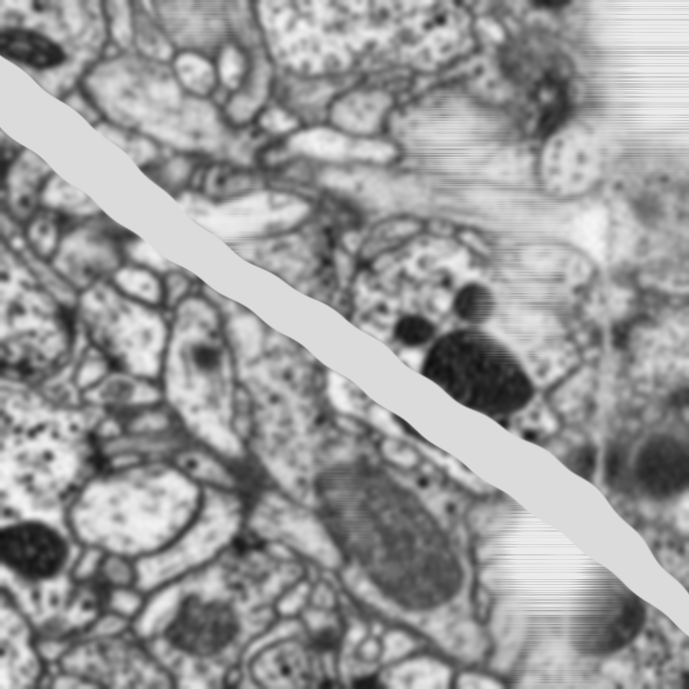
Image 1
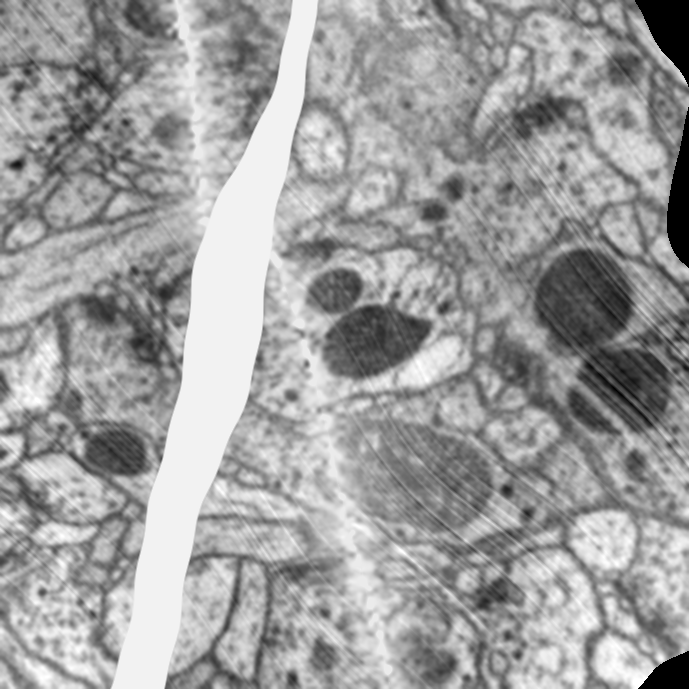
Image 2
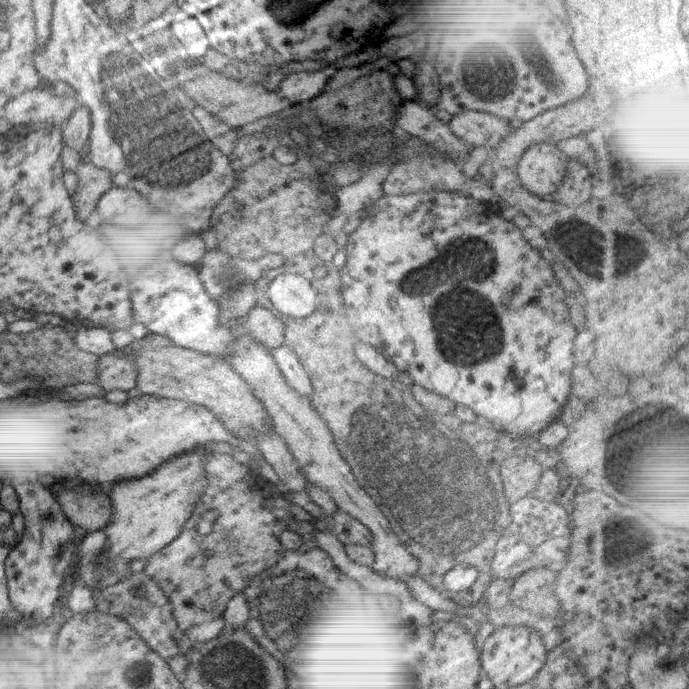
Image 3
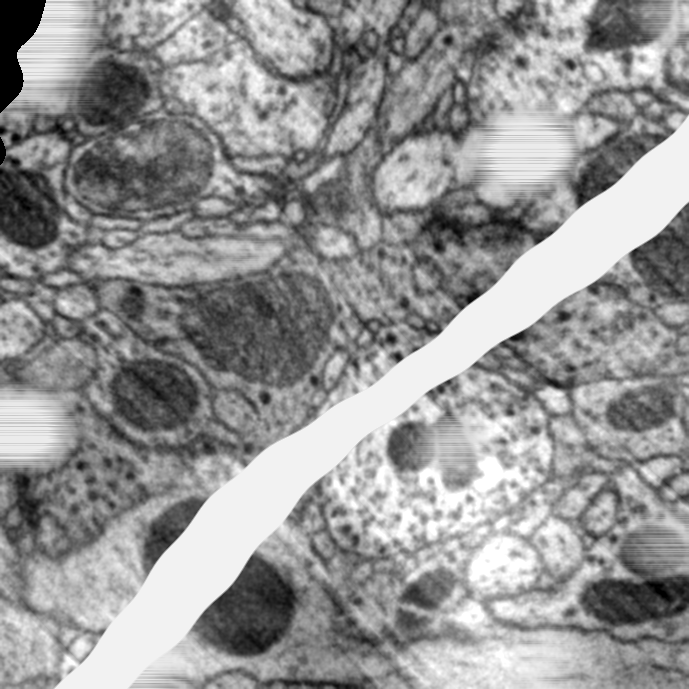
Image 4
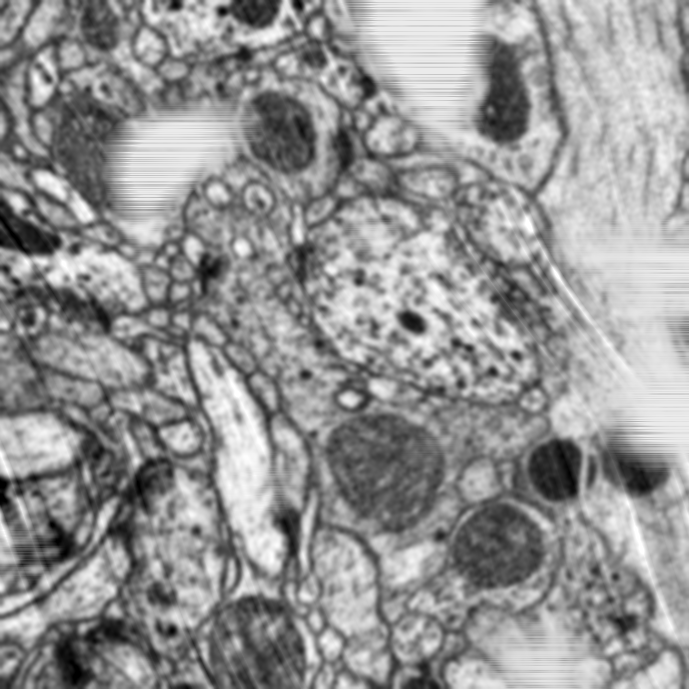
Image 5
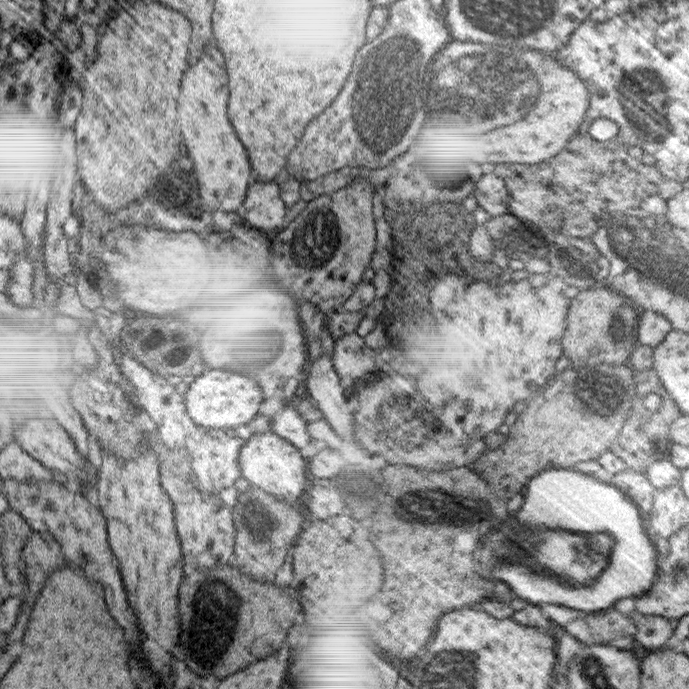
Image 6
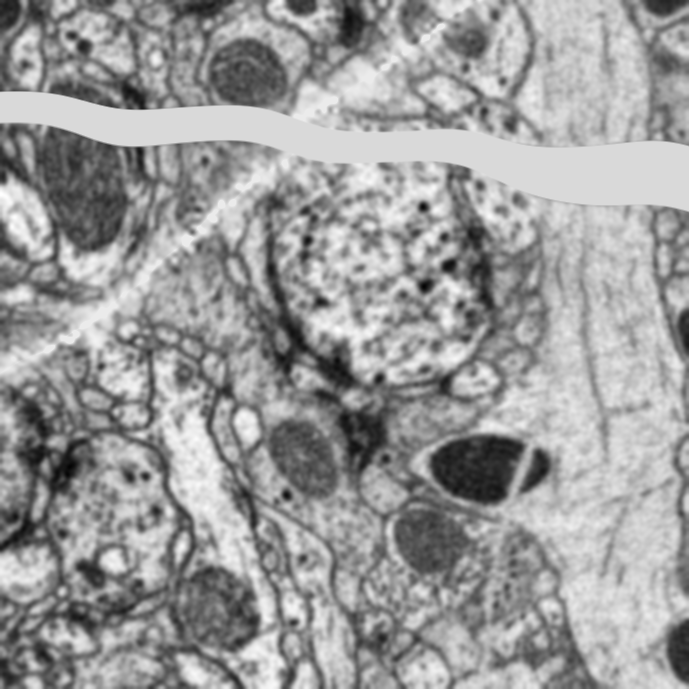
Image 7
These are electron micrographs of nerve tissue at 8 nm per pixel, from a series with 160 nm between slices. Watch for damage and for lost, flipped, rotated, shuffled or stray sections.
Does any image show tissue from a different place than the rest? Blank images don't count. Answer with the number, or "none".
6

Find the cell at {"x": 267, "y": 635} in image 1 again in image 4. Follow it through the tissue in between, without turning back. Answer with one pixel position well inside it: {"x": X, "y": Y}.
{"x": 148, "y": 166}

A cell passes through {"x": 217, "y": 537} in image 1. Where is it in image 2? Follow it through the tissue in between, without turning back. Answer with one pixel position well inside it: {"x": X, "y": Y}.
{"x": 236, "y": 651}

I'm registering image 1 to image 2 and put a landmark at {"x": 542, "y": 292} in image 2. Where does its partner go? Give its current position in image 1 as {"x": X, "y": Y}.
{"x": 634, "y": 438}

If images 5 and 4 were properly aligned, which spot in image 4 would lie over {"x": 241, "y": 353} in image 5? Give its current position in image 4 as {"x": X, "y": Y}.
{"x": 402, "y": 234}

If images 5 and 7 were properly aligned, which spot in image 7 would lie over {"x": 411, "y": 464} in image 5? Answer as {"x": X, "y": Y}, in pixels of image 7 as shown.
{"x": 326, "y": 462}

